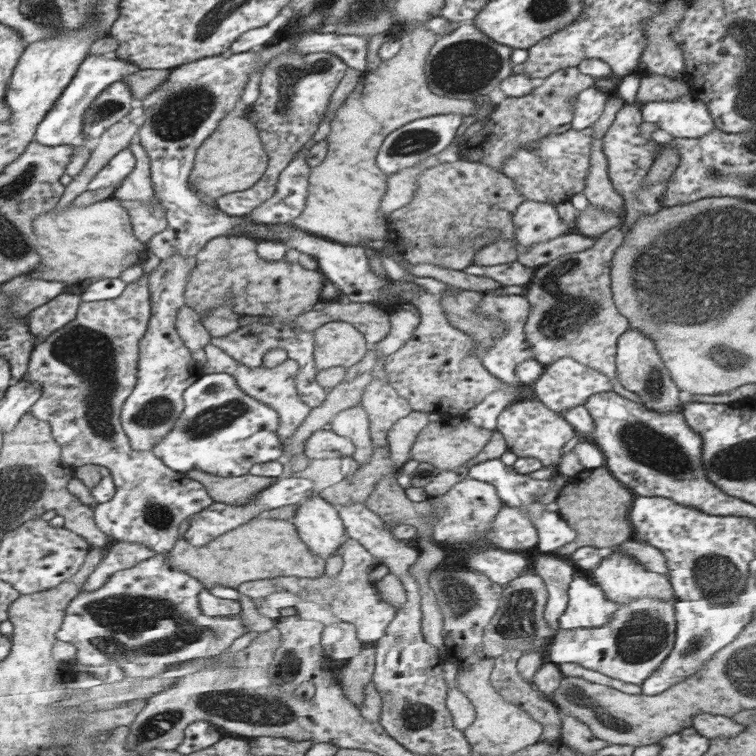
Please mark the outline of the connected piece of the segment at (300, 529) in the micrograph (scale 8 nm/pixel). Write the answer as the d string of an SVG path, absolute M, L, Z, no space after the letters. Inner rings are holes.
M317 494L299 502L291 524L295 524L297 534L305 542L309 552L323 560L333 558L345 538L343 524L337 512L333 510L333 504L325 502Z

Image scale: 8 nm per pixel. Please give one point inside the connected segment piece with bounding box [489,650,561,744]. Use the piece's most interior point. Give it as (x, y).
(504, 678)

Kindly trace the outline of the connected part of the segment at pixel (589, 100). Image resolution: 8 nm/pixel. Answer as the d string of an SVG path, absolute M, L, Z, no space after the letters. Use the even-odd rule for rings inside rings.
M597 88L583 90L577 96L577 102L575 102L571 128L573 130L587 130L587 128L591 128L601 118L601 114L603 114L603 110L607 106L607 100L609 100L609 94L597 90Z

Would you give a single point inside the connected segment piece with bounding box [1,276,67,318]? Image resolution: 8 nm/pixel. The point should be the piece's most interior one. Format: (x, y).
(28, 295)

